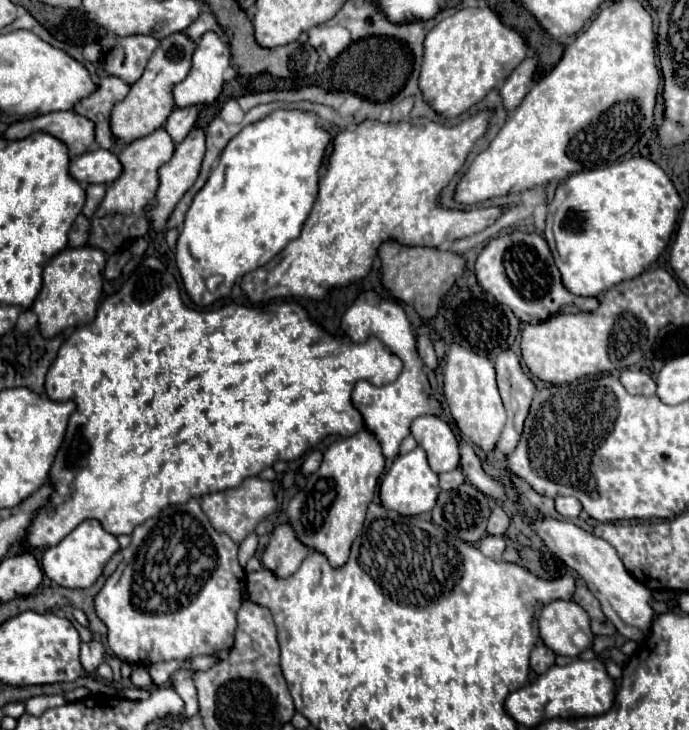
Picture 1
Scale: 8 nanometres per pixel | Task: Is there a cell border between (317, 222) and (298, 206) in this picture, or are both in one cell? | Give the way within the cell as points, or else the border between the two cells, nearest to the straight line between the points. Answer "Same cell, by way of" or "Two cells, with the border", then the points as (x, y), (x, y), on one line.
Two cells, with the border (274, 257), (280, 254), (290, 241), (300, 236), (302, 227), (317, 199), (321, 173)

